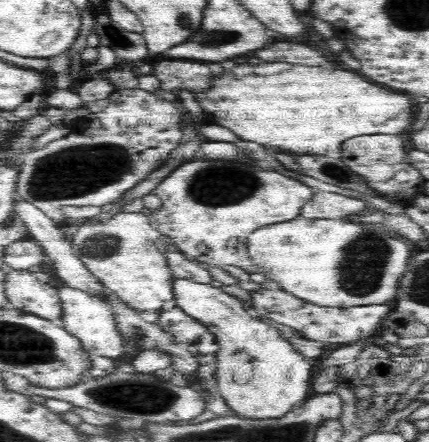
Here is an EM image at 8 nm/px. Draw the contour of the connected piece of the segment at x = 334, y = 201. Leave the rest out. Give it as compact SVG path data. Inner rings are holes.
M319 192L314 194L311 200L303 206L301 214L305 218L345 218L349 214L359 214L365 210L365 202L357 198L341 196L341 194L331 194L331 192Z

